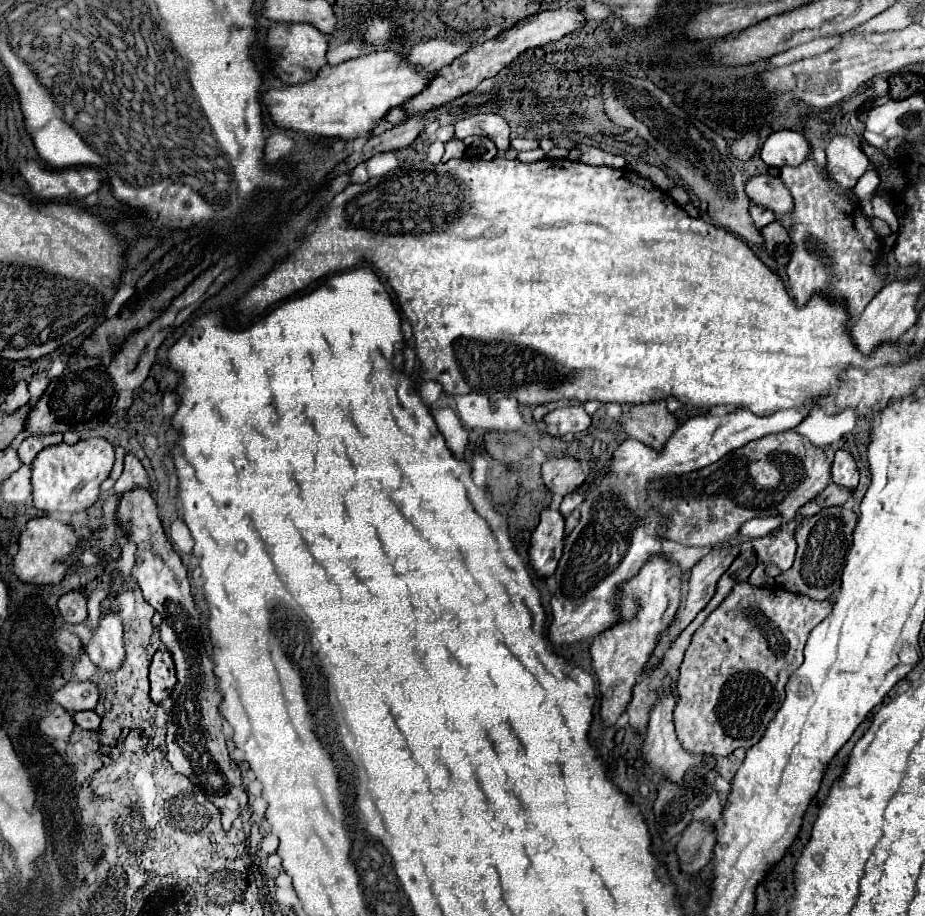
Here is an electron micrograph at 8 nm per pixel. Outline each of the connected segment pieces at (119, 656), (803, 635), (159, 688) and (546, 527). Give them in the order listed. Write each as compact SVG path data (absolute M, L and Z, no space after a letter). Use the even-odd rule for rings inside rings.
M106 612L100 618L100 624L90 630L90 634L90 640L82 642L88 658L106 672L118 670L126 654L122 640L122 620L118 612Z
M738 582L738 584L732 588L732 592L724 598L724 602L722 602L722 604L706 618L706 622L694 632L692 642L690 642L690 646L688 646L688 650L686 650L684 662L682 662L682 666L680 666L680 678L678 678L678 686L676 686L680 700L678 700L676 710L674 710L674 726L676 726L676 734L678 734L680 742L682 742L682 746L684 746L686 750L690 750L690 752L702 752L702 754L712 754L712 756L728 756L728 754L732 754L736 748L750 748L750 746L754 746L754 744L762 738L762 734L764 734L768 722L776 716L778 706L784 702L784 686L786 686L790 674L804 662L804 654L802 654L802 652L804 652L804 644L806 644L806 640L808 640L808 634L810 634L812 628L814 628L816 624L820 624L830 612L832 612L832 600L822 600L822 602L818 602L818 600L812 600L812 598L802 596L802 594L792 594L792 592L788 592L788 590L780 588L780 586L758 588L758 586L750 586L748 582Z
M158 650L150 664L150 696L152 702L162 702L170 696L176 684L174 660L168 650Z
M544 508L536 530L532 532L528 558L538 578L550 578L562 556L564 518L558 510Z

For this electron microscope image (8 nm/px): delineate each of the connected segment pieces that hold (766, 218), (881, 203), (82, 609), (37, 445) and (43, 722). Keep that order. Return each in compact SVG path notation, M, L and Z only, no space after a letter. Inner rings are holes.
M758 204L750 206L750 216L752 216L756 228L764 228L766 224L770 224L770 222L776 220L776 214L772 210L768 210L764 206L758 206Z
M875 195L871 201L873 213L872 216L884 220L893 233L899 228L898 219L894 212L893 204L881 195Z
M70 592L58 600L58 610L68 624L80 624L86 620L86 598L80 592Z
M50 434L50 436L30 436L18 446L18 456L22 458L22 464L32 466L32 460L36 454L48 446L62 444L62 434Z
M60 706L52 708L50 714L46 714L46 716L42 716L42 718L38 720L38 728L40 728L46 736L50 736L50 738L60 738L60 740L68 740L70 734L72 734L72 730L74 730L74 726L76 726L76 724L72 722L72 714L66 712L64 708L60 708Z

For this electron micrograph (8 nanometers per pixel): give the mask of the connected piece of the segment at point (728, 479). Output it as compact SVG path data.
M788 430L752 440L696 472L676 478L656 478L656 482L652 482L654 486L648 488L648 498L652 498L656 512L668 518L668 522L664 522L664 538L686 546L714 546L736 538L738 528L748 518L782 514L780 532L774 538L764 536L752 540L752 546L762 564L788 570L796 554L794 528L802 522L796 518L798 508L820 494L828 482L830 464L826 462L826 452L816 448L808 438Z

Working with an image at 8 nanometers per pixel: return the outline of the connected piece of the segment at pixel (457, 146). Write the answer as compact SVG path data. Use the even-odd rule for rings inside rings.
M452 138L448 144L446 144L446 152L442 156L442 162L448 162L452 158L466 158L466 154L470 154L470 142L466 140L458 140L458 138Z

